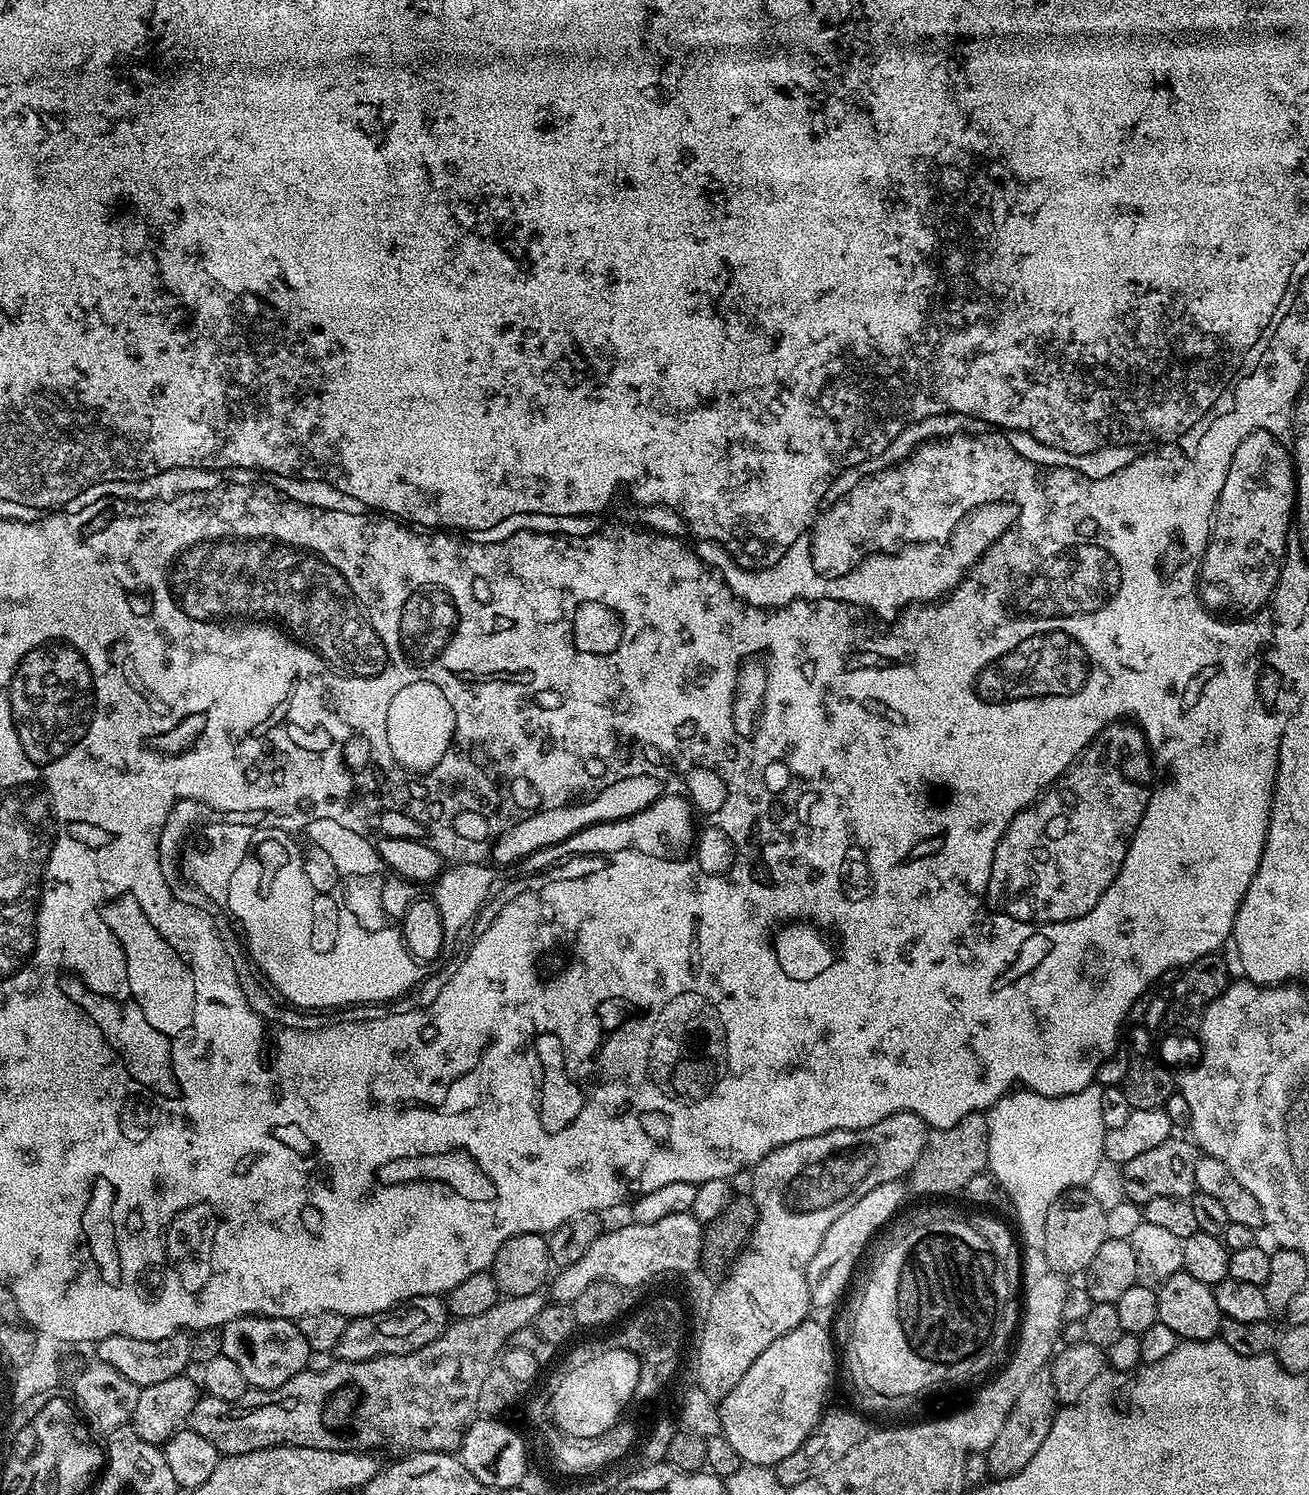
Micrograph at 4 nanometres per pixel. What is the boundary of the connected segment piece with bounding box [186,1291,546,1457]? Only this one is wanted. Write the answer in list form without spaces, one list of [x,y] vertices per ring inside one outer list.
[[[543,1291],[526,1294],[525,1296],[504,1296],[497,1300],[494,1306],[490,1306],[490,1310],[484,1311],[483,1314],[478,1314],[477,1316],[461,1316],[453,1319],[449,1323],[447,1330],[438,1338],[434,1338],[434,1342],[430,1342],[430,1346],[422,1346],[413,1352],[394,1354],[393,1356],[379,1356],[378,1358],[370,1358],[366,1362],[336,1360],[330,1366],[330,1370],[326,1370],[325,1372],[309,1372],[305,1370],[299,1372],[294,1378],[290,1378],[290,1382],[286,1382],[282,1386],[249,1390],[242,1394],[242,1398],[238,1398],[234,1402],[226,1402],[222,1398],[214,1398],[207,1394],[201,1395],[193,1408],[193,1412],[189,1415],[186,1423],[187,1427],[191,1431],[202,1434],[202,1438],[207,1438],[210,1442],[214,1442],[214,1446],[220,1451],[221,1457],[237,1456],[238,1454],[246,1454],[254,1450],[262,1450],[263,1448],[279,1448],[284,1445],[294,1448],[346,1450],[347,1452],[375,1453],[377,1450],[380,1450],[376,1448],[389,1448],[390,1451],[396,1452],[392,1454],[411,1454],[413,1452],[455,1453],[459,1449],[460,1443],[464,1441],[464,1432],[468,1429],[468,1425],[472,1423],[474,1417],[477,1415],[482,1382],[486,1378],[488,1369],[493,1367],[494,1361],[504,1351],[509,1341],[511,1341],[514,1330],[529,1327],[532,1320],[538,1314],[538,1310],[542,1310],[542,1306],[545,1303],[546,1296]]]

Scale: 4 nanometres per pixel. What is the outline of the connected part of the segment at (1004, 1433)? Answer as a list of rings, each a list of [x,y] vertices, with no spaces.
[[[1045,1370],[1034,1374],[1029,1384],[1022,1390],[1018,1402],[1014,1402],[1014,1410],[1006,1418],[1006,1426],[998,1430],[998,1438],[989,1446],[986,1453],[988,1459],[989,1477],[1007,1478],[1018,1474],[1034,1454],[1038,1454],[1038,1446],[1046,1442],[1046,1434],[1050,1434],[1050,1426],[1054,1422],[1058,1411],[1058,1397],[1056,1387],[1052,1384],[1051,1371]]]

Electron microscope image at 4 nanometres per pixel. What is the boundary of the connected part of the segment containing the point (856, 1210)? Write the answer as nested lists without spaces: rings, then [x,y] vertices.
[[[895,1180],[886,1182],[882,1186],[874,1186],[870,1194],[862,1194],[862,1198],[855,1200],[832,1223],[830,1230],[826,1230],[804,1274],[808,1283],[808,1299],[813,1309],[832,1308],[839,1302],[848,1279],[857,1271],[857,1261],[864,1255],[869,1241],[880,1232],[879,1228],[903,1206],[904,1192],[906,1193],[905,1185]]]

